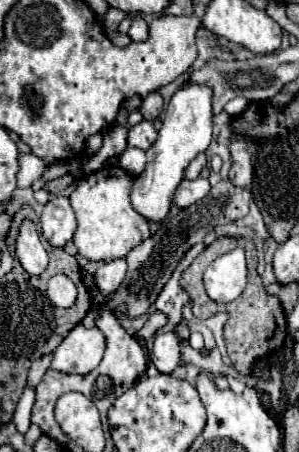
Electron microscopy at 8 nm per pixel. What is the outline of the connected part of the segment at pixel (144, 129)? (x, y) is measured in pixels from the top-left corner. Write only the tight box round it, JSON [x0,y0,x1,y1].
[127,121,157,151]

